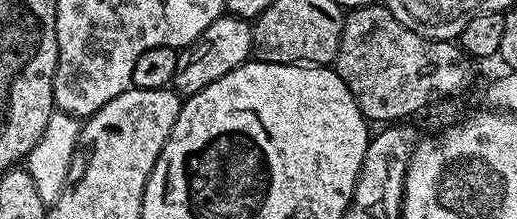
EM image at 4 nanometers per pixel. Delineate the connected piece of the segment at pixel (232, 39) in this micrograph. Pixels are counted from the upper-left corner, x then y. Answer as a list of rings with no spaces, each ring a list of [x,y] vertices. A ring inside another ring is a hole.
[[[221,16],[195,42],[182,47],[175,59],[175,80],[173,89],[180,96],[190,96],[209,88],[221,76],[226,76],[232,70],[252,57],[252,23],[234,16]]]

